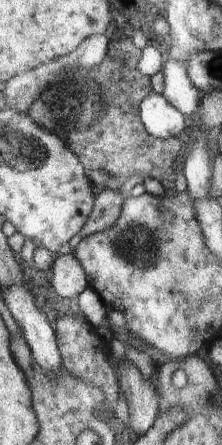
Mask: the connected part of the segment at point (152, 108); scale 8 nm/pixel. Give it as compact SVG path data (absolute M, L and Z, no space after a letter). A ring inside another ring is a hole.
M152 92L139 104L139 115L149 135L163 141L180 136L188 123L163 95Z

